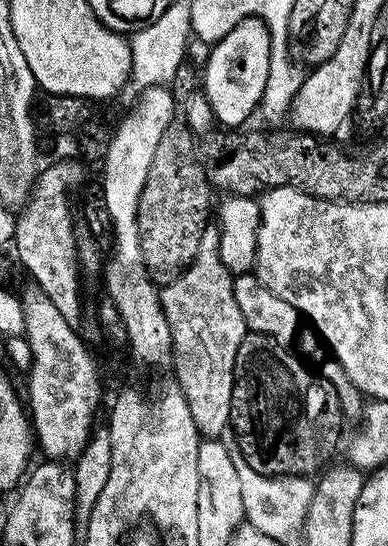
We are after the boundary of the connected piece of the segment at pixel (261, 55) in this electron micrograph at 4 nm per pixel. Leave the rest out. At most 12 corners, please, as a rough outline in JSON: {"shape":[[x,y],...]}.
{"shape":[[264,20],[212,45],[203,93],[237,130],[265,99],[273,64]]}

